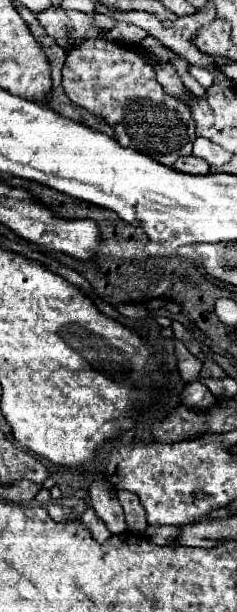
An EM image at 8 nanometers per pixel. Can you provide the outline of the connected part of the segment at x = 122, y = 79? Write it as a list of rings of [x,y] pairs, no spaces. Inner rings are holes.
[[[88,39],[68,51],[62,69],[62,87],[80,107],[102,117],[114,131],[122,147],[132,147],[158,163],[172,167],[182,155],[192,155],[196,139],[190,109],[164,93],[156,81],[154,67],[138,51],[124,49],[106,39]]]

